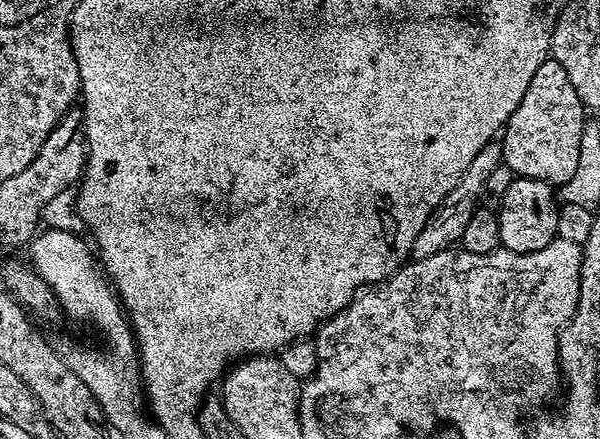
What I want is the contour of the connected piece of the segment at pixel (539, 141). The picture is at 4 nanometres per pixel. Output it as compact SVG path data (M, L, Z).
M548 56L541 68L533 72L533 80L529 80L529 88L525 88L521 104L517 104L517 112L513 112L501 131L503 165L518 177L541 180L561 188L577 168L584 121L583 101L577 92L573 92L573 84L569 84L565 68Z

